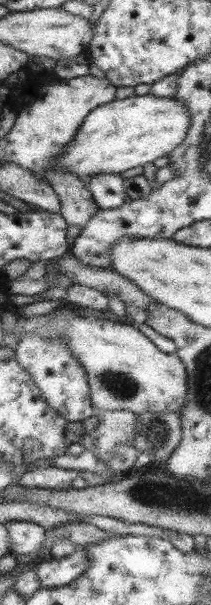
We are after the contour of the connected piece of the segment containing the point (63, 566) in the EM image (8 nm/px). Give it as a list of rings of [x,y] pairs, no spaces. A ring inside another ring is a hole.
[[[76,547],[70,556],[40,561],[35,565],[40,589],[58,589],[70,584],[87,567],[85,547]]]

